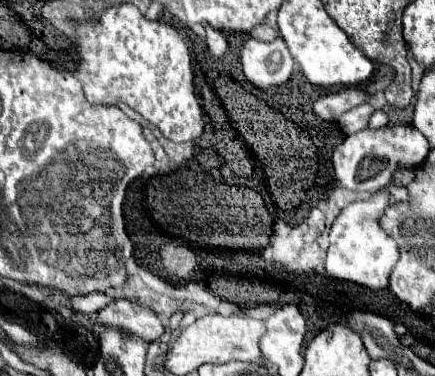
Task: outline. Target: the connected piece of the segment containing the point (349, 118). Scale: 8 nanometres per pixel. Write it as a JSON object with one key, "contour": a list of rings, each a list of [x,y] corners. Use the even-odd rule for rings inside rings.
{"contour":[[[362,104],[358,108],[352,108],[350,112],[346,112],[342,118],[340,118],[340,128],[346,132],[346,134],[354,134],[354,132],[360,132],[364,128],[368,128],[368,120],[372,116],[374,108],[370,104]]]}

